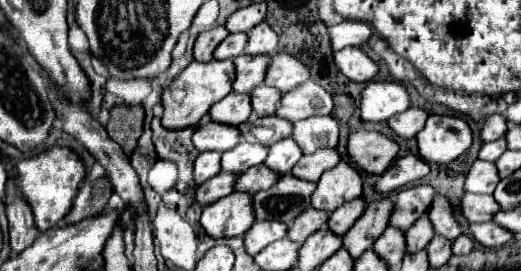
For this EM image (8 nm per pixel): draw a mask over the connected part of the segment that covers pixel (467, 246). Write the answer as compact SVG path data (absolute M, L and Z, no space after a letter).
M463 234L457 240L453 240L453 254L469 254L473 250L473 240L471 236Z

